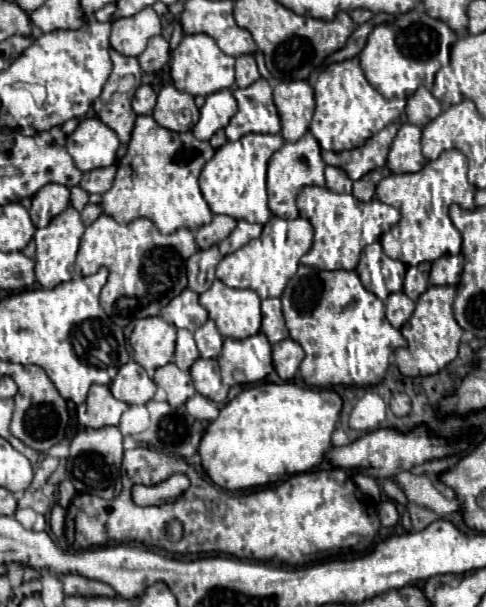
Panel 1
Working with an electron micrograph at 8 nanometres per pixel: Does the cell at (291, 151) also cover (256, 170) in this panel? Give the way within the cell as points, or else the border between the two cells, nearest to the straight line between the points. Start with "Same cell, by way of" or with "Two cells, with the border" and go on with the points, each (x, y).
Two cells, with the border (273, 216), (268, 206), (267, 165), (272, 154), (280, 150), (285, 142)

